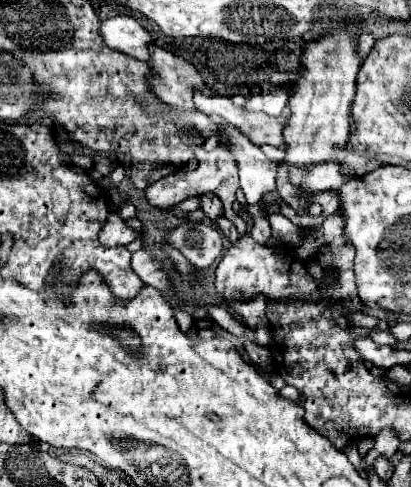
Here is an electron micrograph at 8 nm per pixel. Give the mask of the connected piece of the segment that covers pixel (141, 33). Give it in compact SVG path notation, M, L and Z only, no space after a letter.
M114 16L102 20L102 40L118 52L124 52L138 60L148 60L148 44L152 42L150 34L138 24L132 16Z

